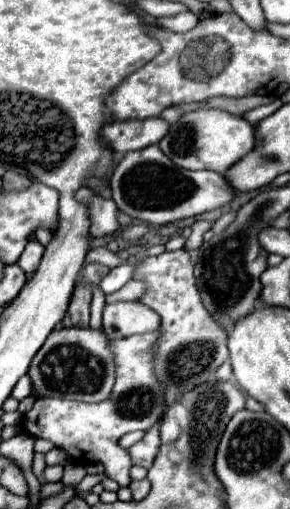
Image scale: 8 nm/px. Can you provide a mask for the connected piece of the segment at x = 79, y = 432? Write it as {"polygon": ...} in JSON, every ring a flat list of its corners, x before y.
{"polygon":[[159,330,149,334,137,334,123,340,111,340,111,354,115,354,117,382,109,400,99,404,85,402,61,402,57,398,37,400,33,410,23,416,23,428,35,438,47,438,57,448,63,448,75,462,103,462,105,474,119,486,129,486,129,452,123,450,117,440,133,430,149,430,165,412,165,396,153,374,153,358,149,360,145,344,155,346]]}

